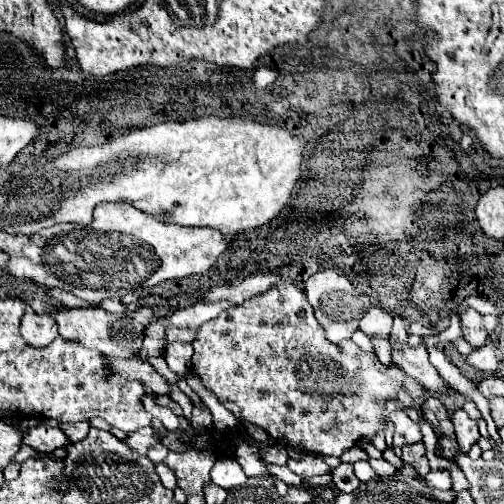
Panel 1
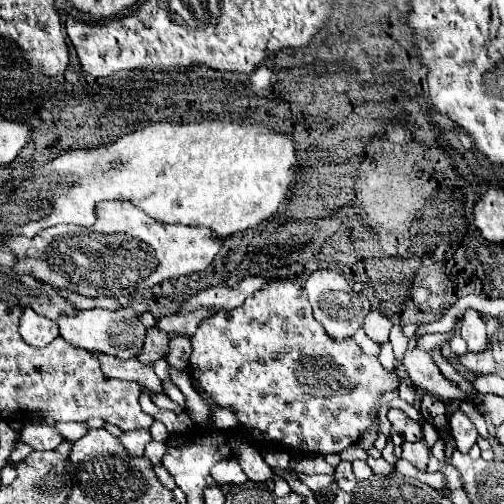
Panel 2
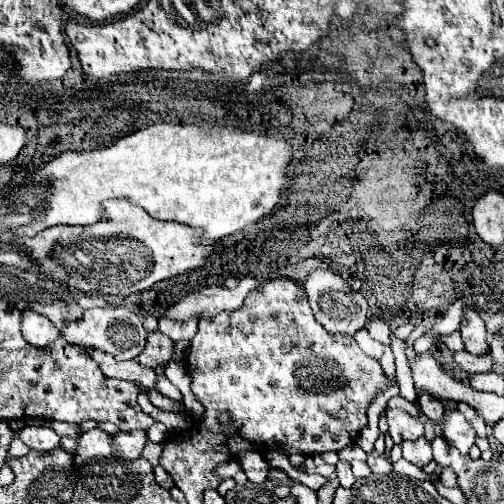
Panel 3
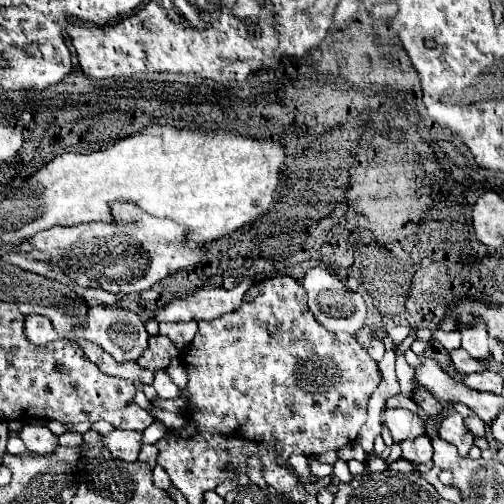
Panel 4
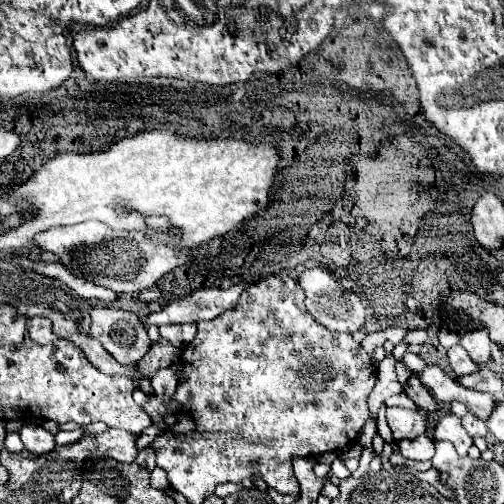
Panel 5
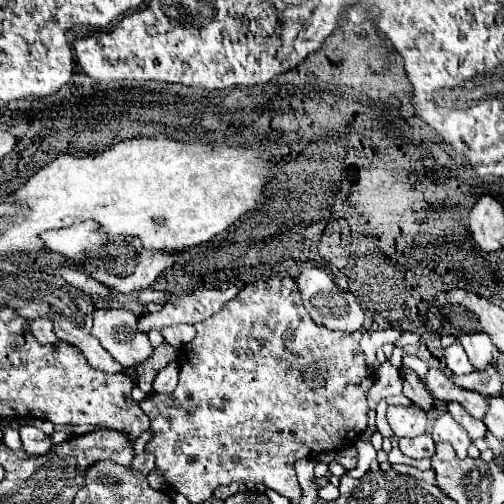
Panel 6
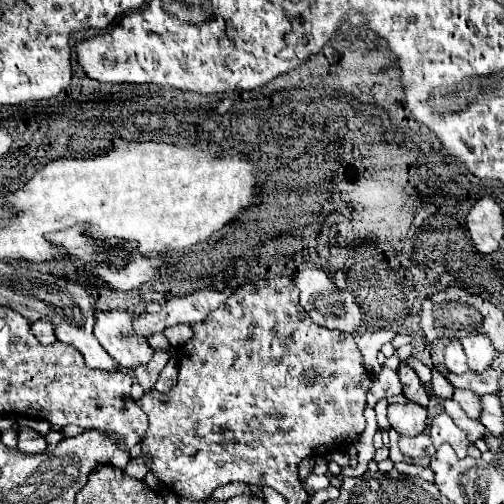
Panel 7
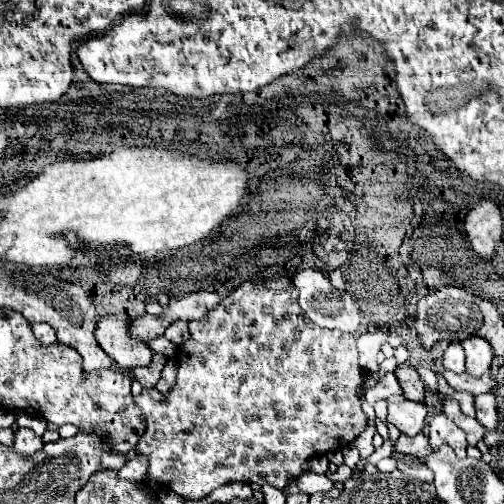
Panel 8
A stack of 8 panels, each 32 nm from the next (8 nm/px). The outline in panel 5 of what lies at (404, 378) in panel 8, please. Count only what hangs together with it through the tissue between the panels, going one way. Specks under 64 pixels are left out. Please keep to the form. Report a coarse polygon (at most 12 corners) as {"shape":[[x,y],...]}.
{"shape":[[416,374],[408,380],[408,398],[414,400],[424,412],[436,412],[438,402],[416,380]]}

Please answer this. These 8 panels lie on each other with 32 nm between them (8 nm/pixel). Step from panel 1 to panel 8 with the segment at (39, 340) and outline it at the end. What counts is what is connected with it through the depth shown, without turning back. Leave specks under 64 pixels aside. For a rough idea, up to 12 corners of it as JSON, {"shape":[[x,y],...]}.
{"shape":[[46,322],[32,324],[44,346],[56,342],[56,332]]}

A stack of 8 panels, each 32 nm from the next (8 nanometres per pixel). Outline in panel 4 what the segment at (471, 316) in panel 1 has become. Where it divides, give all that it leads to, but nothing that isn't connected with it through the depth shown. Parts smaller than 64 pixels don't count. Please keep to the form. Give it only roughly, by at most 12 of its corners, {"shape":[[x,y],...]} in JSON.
{"shape":[[480,318],[462,330],[462,348],[478,360],[490,356]]}

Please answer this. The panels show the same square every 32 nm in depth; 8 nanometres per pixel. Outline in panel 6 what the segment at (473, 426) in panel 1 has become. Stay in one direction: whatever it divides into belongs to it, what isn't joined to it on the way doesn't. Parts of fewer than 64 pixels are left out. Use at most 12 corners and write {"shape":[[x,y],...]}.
{"shape":[[444,412],[432,426],[434,442],[450,442],[460,458],[472,444],[464,428]]}

